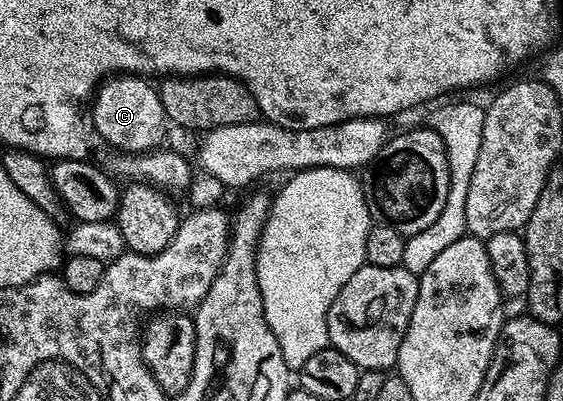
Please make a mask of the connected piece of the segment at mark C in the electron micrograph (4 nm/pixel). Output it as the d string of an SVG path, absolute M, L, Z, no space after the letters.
M118 73L107 78L93 96L92 112L96 129L104 141L117 151L144 154L161 148L167 138L168 120L158 96L158 88L149 78L141 75Z

